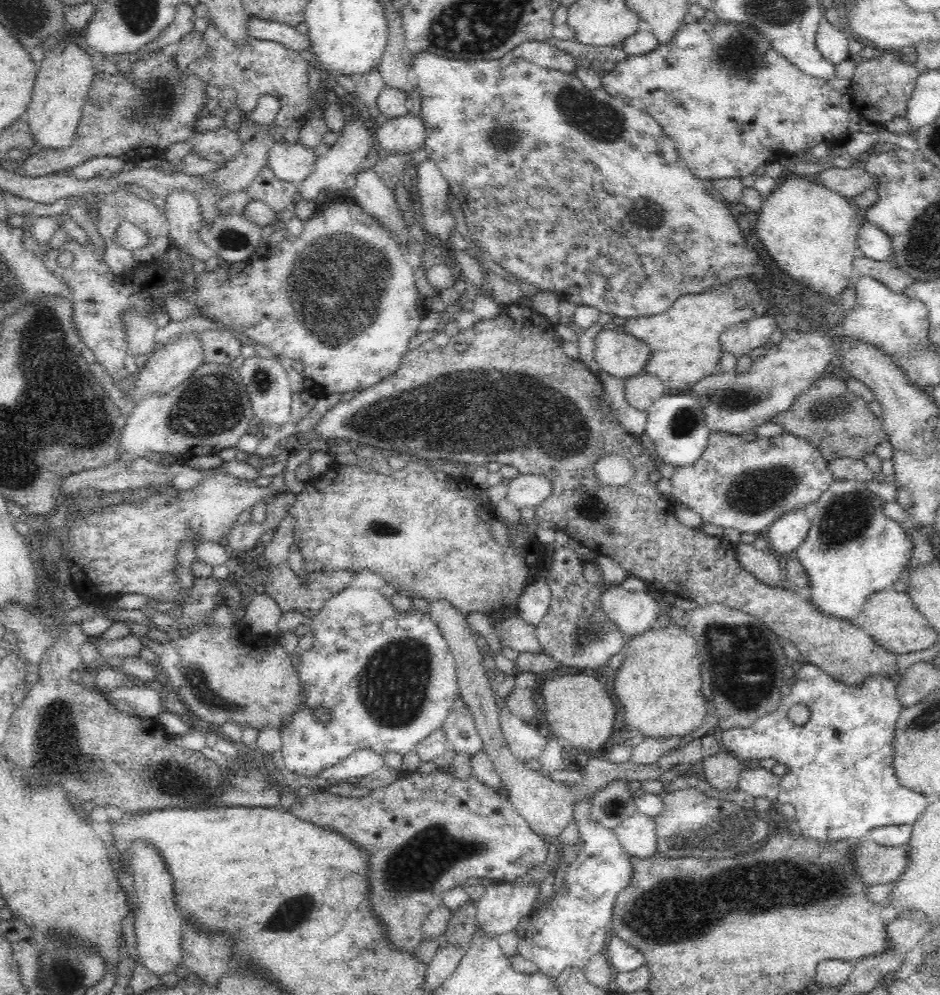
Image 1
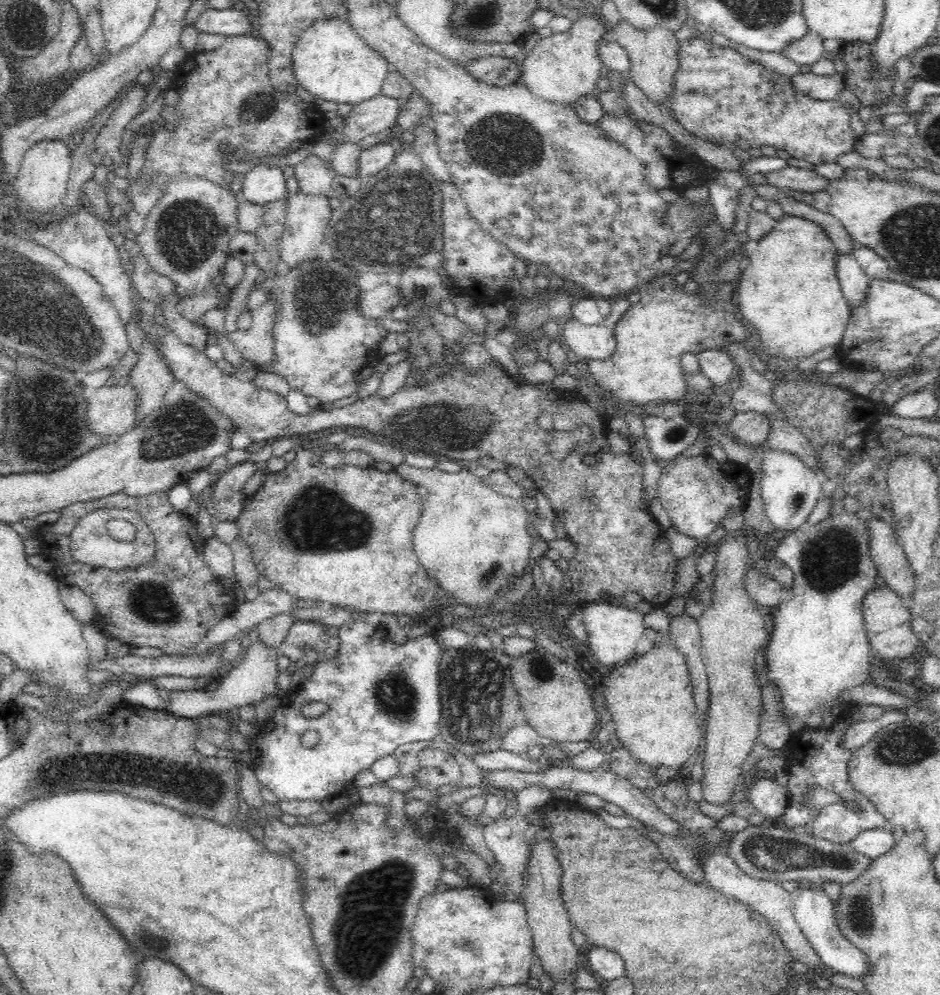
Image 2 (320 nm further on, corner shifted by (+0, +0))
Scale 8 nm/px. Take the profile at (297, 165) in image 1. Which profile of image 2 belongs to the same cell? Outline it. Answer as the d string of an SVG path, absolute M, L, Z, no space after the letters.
M259 165L243 175L241 201L264 206L266 203L284 199L285 179L279 167Z

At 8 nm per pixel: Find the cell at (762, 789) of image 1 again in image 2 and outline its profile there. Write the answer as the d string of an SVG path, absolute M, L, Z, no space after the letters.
M755 779L749 789L749 801L768 821L777 819L784 814L789 803L789 790L774 780Z

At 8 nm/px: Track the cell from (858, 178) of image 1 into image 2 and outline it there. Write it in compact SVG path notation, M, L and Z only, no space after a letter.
M787 164L780 170L764 174L764 184L770 184L782 191L816 193L829 186L829 180L814 173L813 170Z

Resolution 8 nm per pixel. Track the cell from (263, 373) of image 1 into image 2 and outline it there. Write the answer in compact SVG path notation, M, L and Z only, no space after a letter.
M268 299L251 312L252 326L245 331L227 332L222 323L222 314L215 310L207 314L205 324L218 329L242 353L244 360L250 360L255 366L272 362L274 339L271 328L275 323L277 302Z

